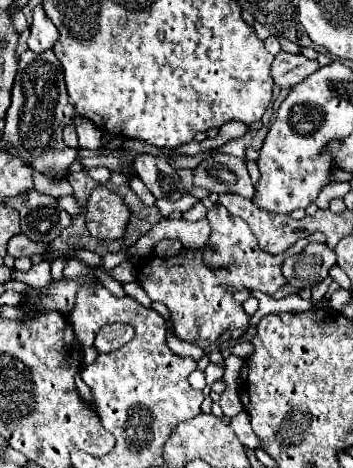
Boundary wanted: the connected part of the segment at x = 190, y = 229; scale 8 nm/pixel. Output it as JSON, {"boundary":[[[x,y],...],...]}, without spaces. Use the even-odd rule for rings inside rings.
{"boundary":[[[161,219],[157,225],[153,225],[149,233],[141,235],[137,243],[127,247],[125,257],[131,261],[131,259],[137,259],[139,255],[151,253],[161,239],[177,239],[183,243],[185,249],[199,249],[207,243],[209,233],[211,229],[207,219],[199,223],[189,223],[185,219]]]}

